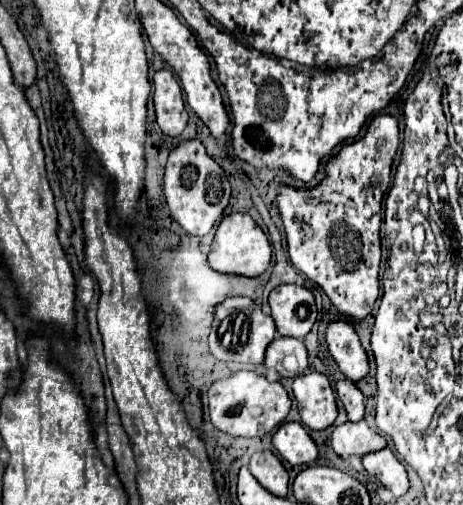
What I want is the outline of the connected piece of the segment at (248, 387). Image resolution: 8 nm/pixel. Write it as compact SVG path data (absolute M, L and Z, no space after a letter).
M240 370L210 386L208 410L212 424L230 436L264 436L286 420L290 412L290 396L280 382L268 382L264 376Z

